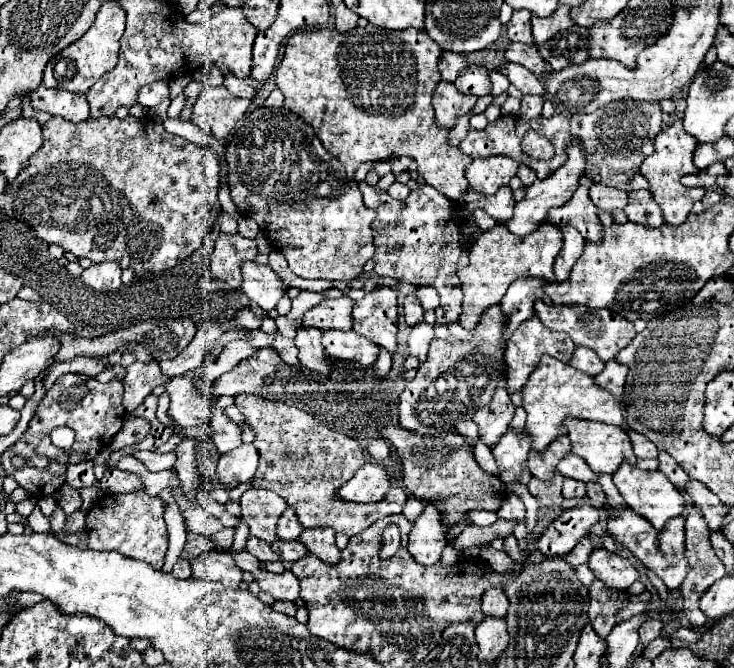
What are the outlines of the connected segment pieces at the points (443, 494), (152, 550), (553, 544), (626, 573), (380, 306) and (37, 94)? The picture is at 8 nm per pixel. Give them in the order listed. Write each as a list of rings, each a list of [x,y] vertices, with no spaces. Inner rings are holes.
[[[409,432],[409,436],[395,442],[393,446],[397,448],[397,454],[401,458],[403,486],[415,498],[445,508],[445,512],[441,514],[445,528],[453,528],[469,510],[499,510],[505,498],[505,484],[499,480],[499,476],[487,474],[479,468],[473,454],[473,446],[467,448],[463,436],[455,432],[439,436],[421,436]]]
[[[145,490],[129,494],[107,494],[95,502],[87,514],[87,536],[91,550],[115,550],[127,558],[145,560],[153,568],[163,566],[167,552],[167,528],[163,520],[165,506],[159,498],[151,498]]]
[[[593,506],[563,510],[561,516],[555,518],[539,538],[535,538],[535,550],[543,552],[545,556],[563,556],[571,552],[583,536],[589,534],[593,522],[597,522]]]
[[[605,548],[593,550],[587,564],[595,572],[595,576],[605,582],[607,588],[627,590],[637,580],[637,570],[631,566],[631,562]]]
[[[377,288],[353,306],[353,330],[375,344],[397,350],[397,296],[391,288]]]
[[[41,84],[35,92],[27,92],[27,98],[33,108],[49,112],[53,116],[63,116],[69,122],[85,122],[89,116],[89,104],[83,94],[47,88]]]

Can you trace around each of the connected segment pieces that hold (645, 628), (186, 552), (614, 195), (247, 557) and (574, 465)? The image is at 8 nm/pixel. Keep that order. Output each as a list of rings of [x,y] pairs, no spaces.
[[[645,620],[645,624],[639,628],[639,636],[641,636],[641,648],[647,648],[663,630],[663,622],[661,620]]]
[[[187,528],[187,542],[183,546],[183,552],[181,552],[181,558],[191,558],[191,556],[199,556],[207,550],[213,548],[213,542],[209,536],[203,536],[203,534],[195,534],[195,532],[189,532]]]
[[[593,184],[591,186],[591,200],[597,208],[613,212],[617,208],[625,208],[627,206],[627,192],[619,190],[619,188],[611,188],[605,184]]]
[[[243,550],[243,552],[239,552],[239,554],[235,554],[235,552],[233,552],[233,558],[235,558],[235,562],[237,562],[237,566],[239,566],[241,570],[251,572],[255,578],[259,576],[259,572],[261,572],[259,560],[257,560],[255,556],[251,556],[247,550]]]
[[[573,452],[563,456],[557,470],[563,476],[569,476],[569,478],[575,478],[575,480],[581,480],[581,482],[597,482],[597,474],[591,472],[591,468],[587,468],[587,464],[583,464],[583,458],[575,456]]]

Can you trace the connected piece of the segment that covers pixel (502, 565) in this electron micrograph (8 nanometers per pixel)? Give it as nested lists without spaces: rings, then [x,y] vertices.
[[[485,546],[479,556],[485,558],[495,572],[503,572],[503,576],[507,576],[507,568],[515,568],[515,560],[511,560],[509,554],[505,554],[503,550],[497,552],[491,546]]]

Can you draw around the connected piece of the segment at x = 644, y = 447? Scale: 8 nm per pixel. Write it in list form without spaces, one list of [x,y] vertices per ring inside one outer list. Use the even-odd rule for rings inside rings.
[[[629,432],[629,438],[631,438],[631,444],[633,444],[637,458],[657,458],[659,450],[647,436],[643,436],[639,432]]]

